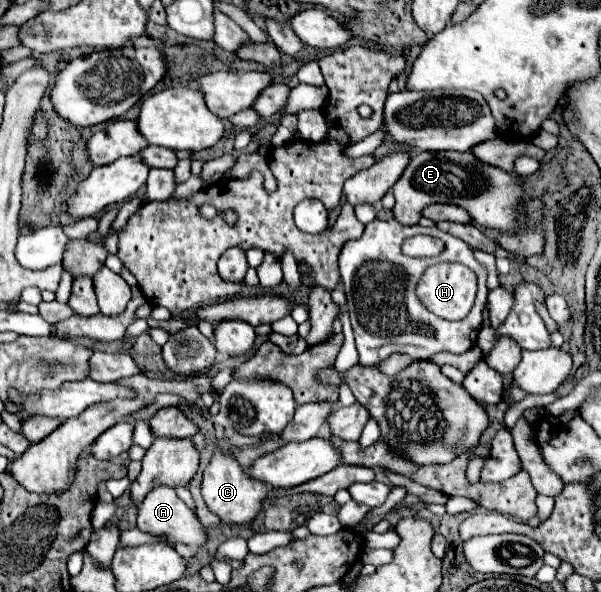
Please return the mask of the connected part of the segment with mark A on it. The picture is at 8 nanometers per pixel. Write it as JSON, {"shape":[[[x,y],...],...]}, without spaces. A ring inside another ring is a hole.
{"shape":[[[159,484],[157,488],[153,488],[145,500],[139,504],[137,508],[137,528],[143,532],[151,532],[155,536],[165,534],[169,538],[171,544],[183,542],[189,546],[201,546],[205,542],[205,530],[199,522],[199,518],[187,508],[187,504],[175,494],[175,490],[171,486]]]}

